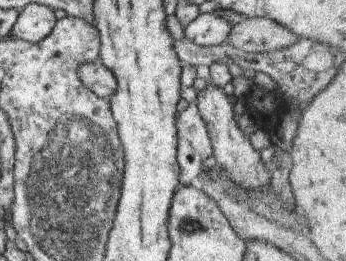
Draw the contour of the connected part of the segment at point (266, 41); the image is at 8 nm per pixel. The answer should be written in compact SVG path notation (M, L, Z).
M245 17L231 27L227 42L248 53L267 53L287 48L299 40L282 24L265 17Z

